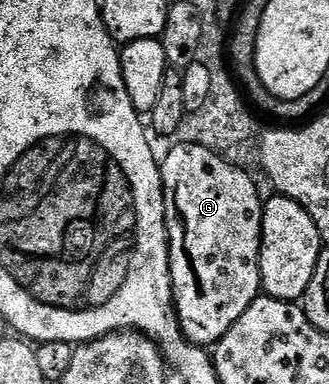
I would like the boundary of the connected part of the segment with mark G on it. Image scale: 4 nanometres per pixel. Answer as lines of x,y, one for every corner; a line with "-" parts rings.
175,144
167,155
162,155
161,169
175,314
179,317
179,327
184,336
194,346
211,348
223,339
233,324
237,324
237,320
241,320
245,308
260,297
259,257
264,199
259,198
259,190
244,167
226,162
209,148

